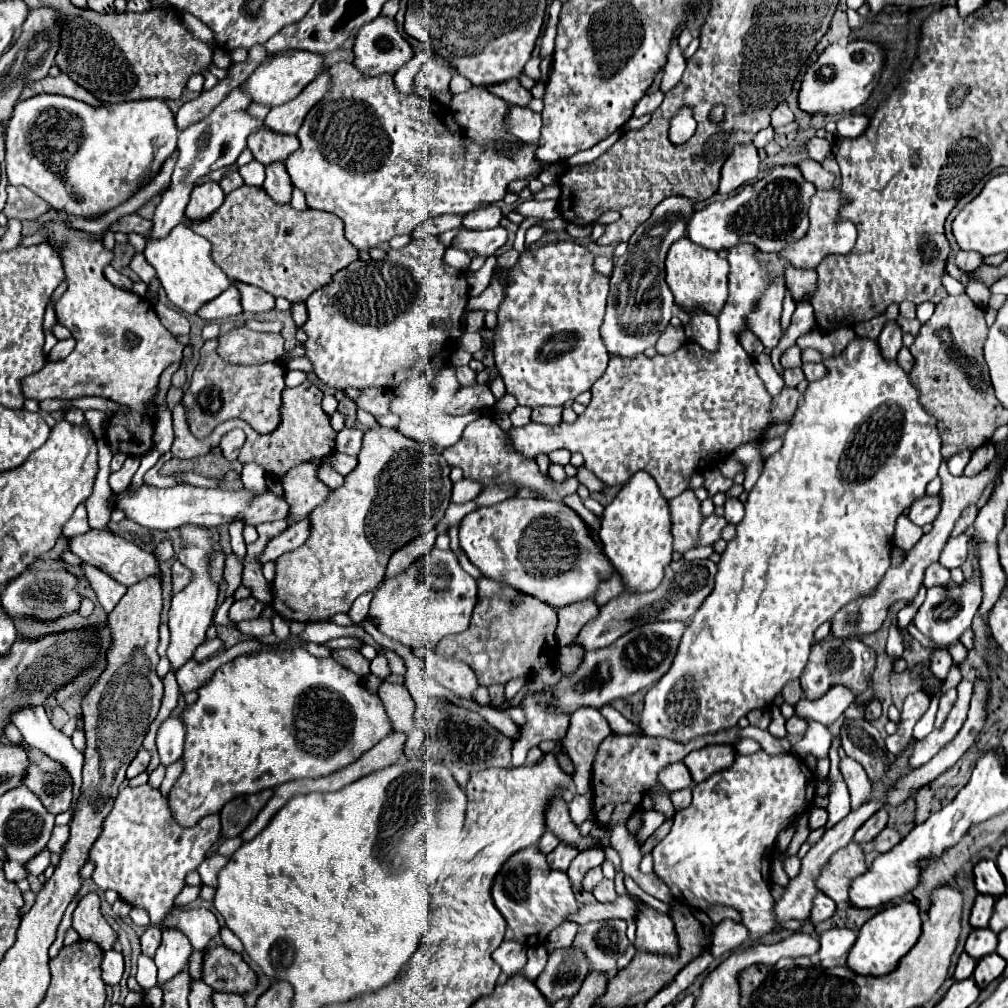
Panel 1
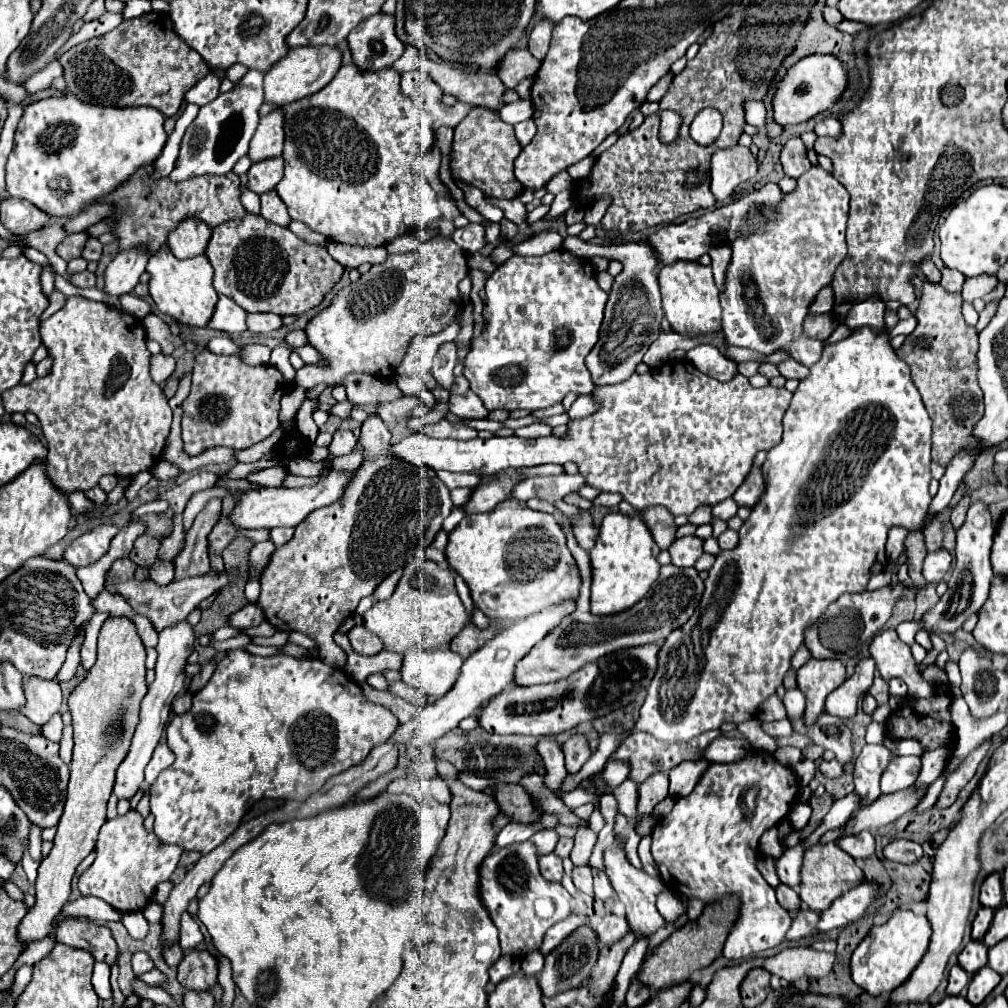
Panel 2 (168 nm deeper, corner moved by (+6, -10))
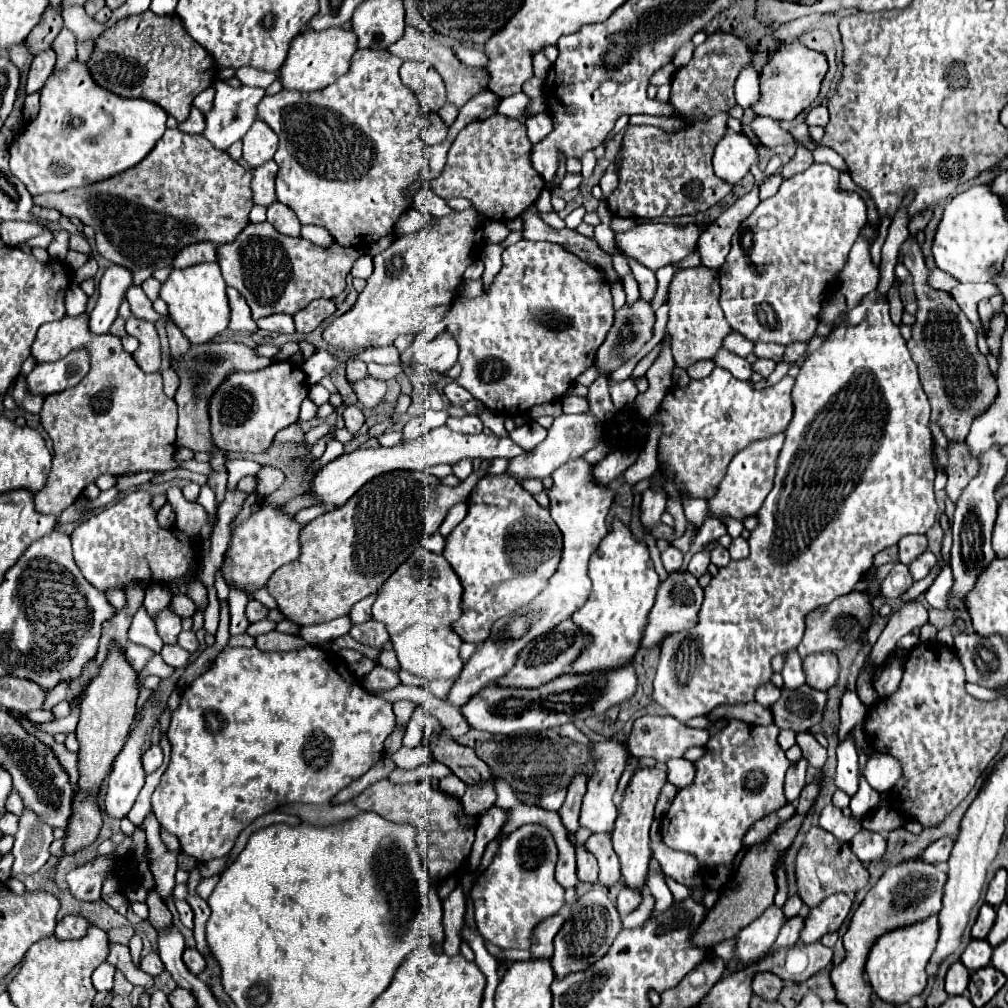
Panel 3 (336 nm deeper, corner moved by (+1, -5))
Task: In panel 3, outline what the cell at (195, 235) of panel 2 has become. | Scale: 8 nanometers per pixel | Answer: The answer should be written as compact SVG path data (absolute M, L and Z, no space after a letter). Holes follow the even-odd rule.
M210 241L186 245L186 249L182 249L178 257L174 259L174 267L184 269L184 267L204 263L204 261L216 261L216 245L210 245Z

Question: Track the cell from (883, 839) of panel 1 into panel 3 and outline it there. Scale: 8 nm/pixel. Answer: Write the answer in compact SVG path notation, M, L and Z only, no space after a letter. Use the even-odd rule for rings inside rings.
M944 837L944 839L938 839L938 841L930 843L930 845L922 851L920 859L926 859L926 863L934 863L934 861L944 863L944 861L948 861L950 851L952 851L952 839Z

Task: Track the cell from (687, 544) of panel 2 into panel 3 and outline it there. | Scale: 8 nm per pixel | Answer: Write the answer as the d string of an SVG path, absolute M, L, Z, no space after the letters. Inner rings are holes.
M670 545L664 553L662 553L662 563L664 563L664 569L670 573L670 571L678 571L684 563L684 553L680 549L676 549L674 545Z

